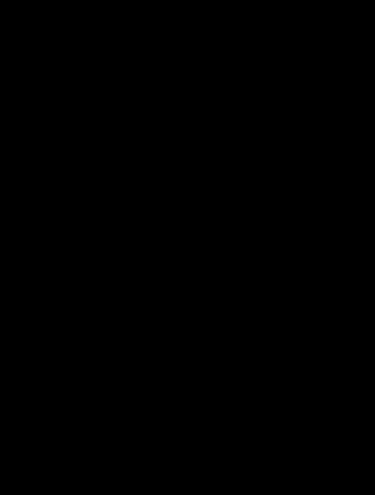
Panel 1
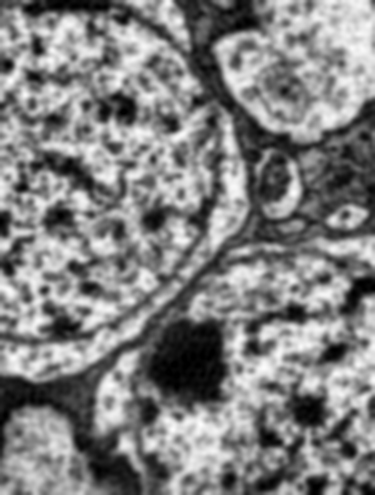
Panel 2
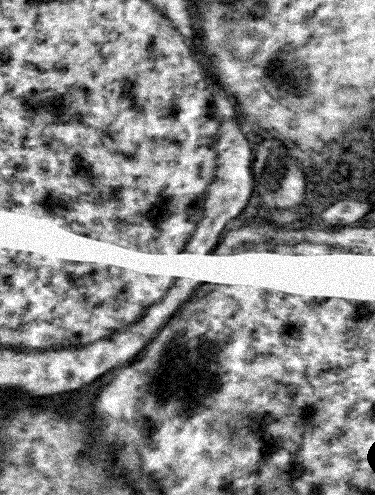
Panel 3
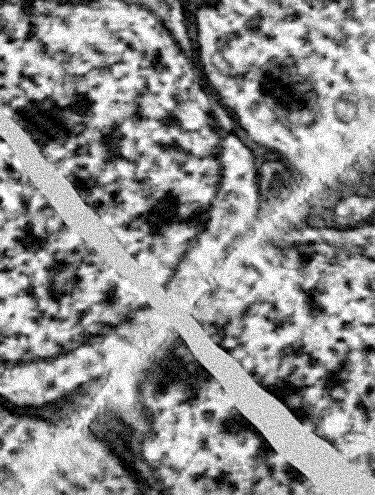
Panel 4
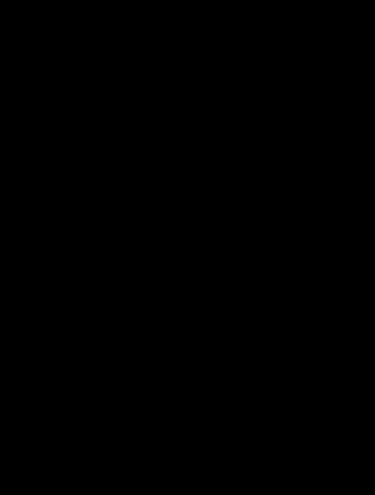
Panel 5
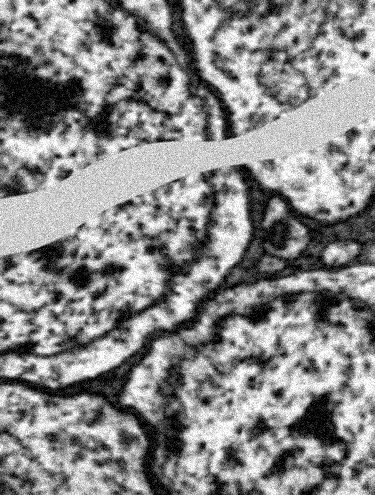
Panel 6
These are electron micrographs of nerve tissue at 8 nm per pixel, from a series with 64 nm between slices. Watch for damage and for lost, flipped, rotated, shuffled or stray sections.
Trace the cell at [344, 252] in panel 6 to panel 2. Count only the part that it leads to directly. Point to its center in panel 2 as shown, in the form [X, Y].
[347, 217]

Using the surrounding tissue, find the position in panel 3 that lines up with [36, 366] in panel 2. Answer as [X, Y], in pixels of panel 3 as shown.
[35, 377]

